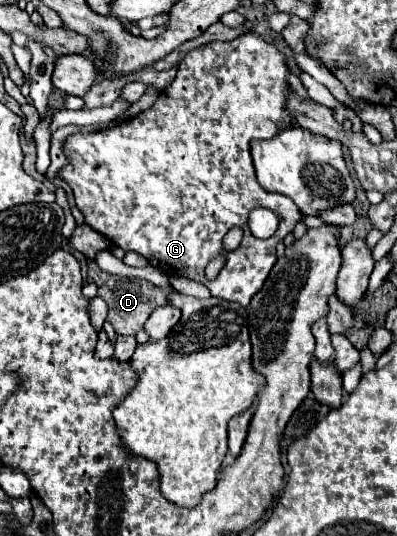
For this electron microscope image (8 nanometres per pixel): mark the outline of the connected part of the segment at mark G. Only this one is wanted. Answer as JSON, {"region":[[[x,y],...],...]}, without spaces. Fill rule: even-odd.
{"region":[[[246,33],[234,41],[214,41],[214,43],[208,43],[208,45],[202,45],[190,53],[186,53],[186,57],[182,59],[182,63],[178,65],[178,75],[174,79],[174,83],[164,89],[160,93],[160,97],[156,99],[156,103],[142,111],[140,115],[136,115],[134,119],[128,119],[120,125],[114,125],[114,127],[108,127],[104,131],[96,131],[96,133],[76,133],[76,135],[70,135],[64,145],[62,145],[62,151],[68,159],[68,163],[58,171],[58,177],[62,181],[66,181],[70,187],[72,187],[72,193],[74,193],[74,199],[76,199],[76,207],[80,209],[80,213],[84,215],[84,223],[90,225],[94,231],[102,233],[106,239],[110,239],[116,247],[124,249],[124,251],[134,251],[138,255],[142,255],[152,267],[164,271],[166,275],[174,277],[174,275],[184,275],[184,277],[190,277],[194,281],[200,281],[204,283],[212,297],[220,297],[220,299],[226,299],[226,301],[234,301],[234,303],[240,303],[242,307],[248,307],[250,299],[262,289],[272,265],[276,263],[276,243],[282,241],[288,233],[294,231],[294,225],[302,219],[302,213],[296,209],[296,205],[292,203],[292,199],[286,199],[286,195],[278,195],[278,193],[270,193],[270,191],[262,191],[262,187],[258,185],[252,185],[252,157],[250,157],[250,141],[252,139],[270,139],[272,135],[276,135],[278,131],[282,131],[284,127],[288,127],[292,123],[290,115],[286,113],[286,89],[288,89],[288,83],[286,83],[286,77],[288,77],[288,67],[286,67],[286,61],[284,61],[284,55],[278,51],[278,47],[262,37],[258,37],[256,33]],[[256,207],[264,207],[264,209],[270,209],[274,211],[278,217],[280,217],[280,225],[278,225],[278,231],[270,237],[270,239],[256,239],[250,235],[250,229],[248,229],[248,215],[252,209]],[[232,227],[240,227],[244,231],[244,237],[242,237],[242,243],[236,251],[230,251],[226,257],[228,257],[228,263],[222,267],[220,275],[214,279],[214,281],[208,281],[206,275],[204,275],[204,269],[206,265],[216,259],[220,253],[222,253],[222,237],[232,229]]]}

